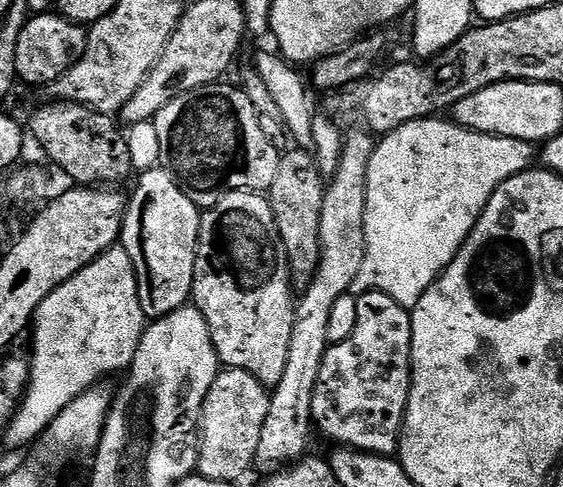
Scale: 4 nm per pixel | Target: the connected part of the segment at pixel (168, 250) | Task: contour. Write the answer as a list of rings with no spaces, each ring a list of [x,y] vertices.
[[[162,169],[145,171],[138,178],[139,184],[136,185],[135,192],[130,192],[127,211],[123,215],[121,245],[125,253],[129,253],[129,261],[133,261],[137,293],[143,314],[148,320],[154,321],[188,306],[191,299],[201,211],[193,201],[189,201],[187,194],[180,189],[179,183],[168,171]]]

